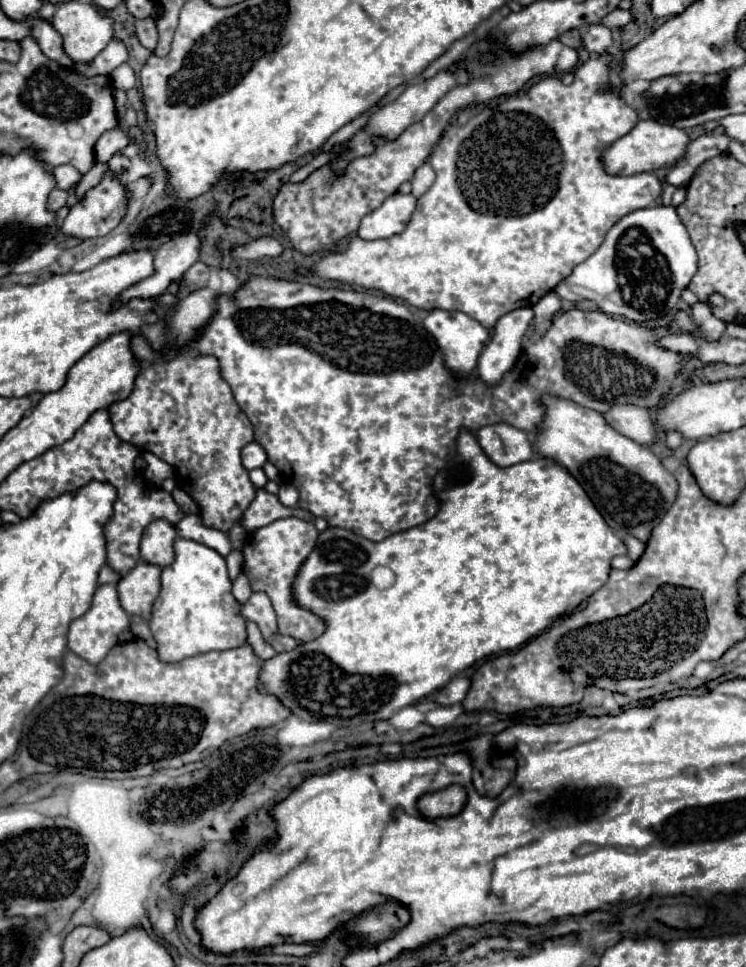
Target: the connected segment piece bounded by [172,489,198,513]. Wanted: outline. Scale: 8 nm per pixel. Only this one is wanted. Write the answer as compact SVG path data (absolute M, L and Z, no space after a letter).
M174 489L172 491L172 497L174 497L174 501L184 509L184 513L198 513L198 507L196 507L196 503L188 497L188 493L184 493L182 489Z

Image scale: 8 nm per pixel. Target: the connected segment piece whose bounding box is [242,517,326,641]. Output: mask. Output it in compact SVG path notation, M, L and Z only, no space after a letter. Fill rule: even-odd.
M286 517L278 519L258 531L254 531L248 541L244 543L244 565L242 571L250 579L250 585L254 591L264 591L268 593L274 611L278 615L278 629L282 635L290 637L304 637L304 639L316 639L324 631L324 621L316 617L314 613L298 607L292 597L292 581L312 551L314 543L318 539L318 531L312 521L304 521L298 517Z

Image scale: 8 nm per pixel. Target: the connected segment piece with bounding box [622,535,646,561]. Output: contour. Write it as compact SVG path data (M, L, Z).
M624 535L624 537L622 537L622 541L624 541L626 549L628 549L628 557L630 557L632 561L638 561L638 559L640 559L640 555L644 553L646 545L644 545L642 541L638 541L636 537L628 537L628 535Z

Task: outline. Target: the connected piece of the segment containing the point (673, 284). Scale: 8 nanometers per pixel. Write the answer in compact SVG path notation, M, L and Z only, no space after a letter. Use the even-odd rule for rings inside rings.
M672 205L648 207L622 217L608 231L600 249L574 267L574 271L556 285L554 293L572 303L576 303L576 297L582 299L582 295L588 295L588 299L594 299L606 315L648 323L662 319L676 309L680 295L690 285L696 269L696 249L686 227L680 223L676 209ZM628 225L636 225L636 233L634 229L628 229Z

